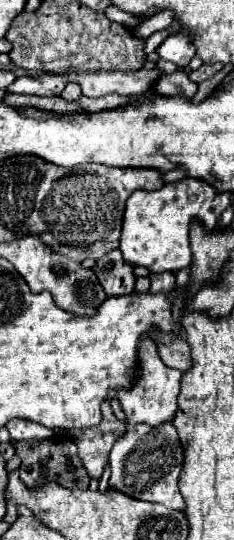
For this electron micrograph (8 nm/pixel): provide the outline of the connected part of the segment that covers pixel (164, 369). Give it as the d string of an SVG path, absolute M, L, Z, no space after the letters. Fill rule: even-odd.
M143 339L143 343L139 343L139 359L143 359L143 371L139 373L139 383L135 383L131 391L117 391L117 399L129 425L145 423L149 427L159 427L163 423L173 421L179 409L177 397L183 373L179 373L179 369L169 369L165 363L161 363L157 347L155 343L151 343L151 339Z

